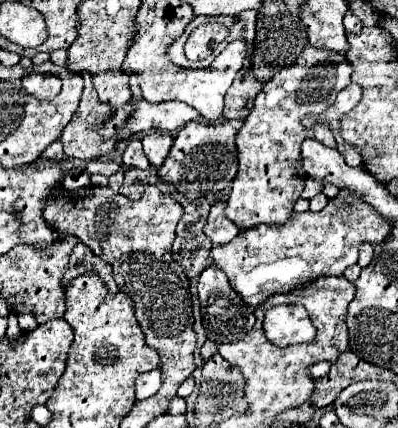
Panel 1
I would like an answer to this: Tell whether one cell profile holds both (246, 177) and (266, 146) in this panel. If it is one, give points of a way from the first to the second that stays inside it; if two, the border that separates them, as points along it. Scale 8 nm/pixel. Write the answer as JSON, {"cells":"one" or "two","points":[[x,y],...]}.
{"cells":"one","points":[[245,179],[254,185],[261,170]]}

